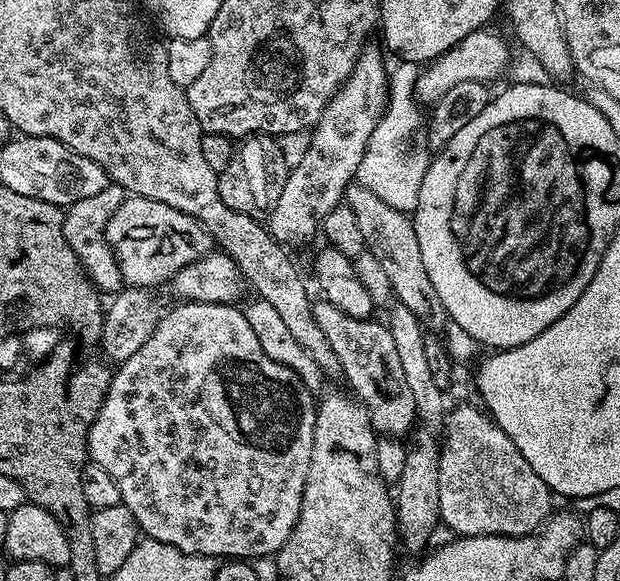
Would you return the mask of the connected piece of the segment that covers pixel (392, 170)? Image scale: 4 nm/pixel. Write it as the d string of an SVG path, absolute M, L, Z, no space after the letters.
M403 61L395 65L397 67L391 68L388 81L388 106L384 108L384 115L378 121L366 145L366 153L356 169L354 179L387 205L393 206L396 210L412 213L418 205L418 193L422 189L422 181L428 168L428 163L424 161L420 163L418 156L404 155L404 146L416 131L417 104L414 102L414 92L418 67L417 64Z

